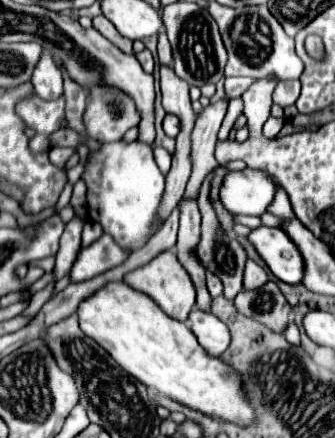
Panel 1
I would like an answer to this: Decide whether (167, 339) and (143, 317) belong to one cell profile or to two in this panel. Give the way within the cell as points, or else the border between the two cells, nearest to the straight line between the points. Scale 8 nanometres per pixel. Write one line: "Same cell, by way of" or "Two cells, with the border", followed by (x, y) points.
Same cell, by way of (154, 328)

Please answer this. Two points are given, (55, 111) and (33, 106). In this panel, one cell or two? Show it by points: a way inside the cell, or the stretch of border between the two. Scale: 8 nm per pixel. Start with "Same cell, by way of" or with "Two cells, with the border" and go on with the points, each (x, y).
Same cell, by way of (48, 123)

